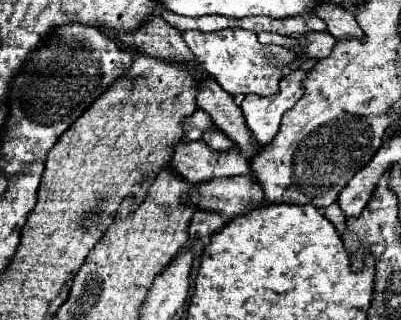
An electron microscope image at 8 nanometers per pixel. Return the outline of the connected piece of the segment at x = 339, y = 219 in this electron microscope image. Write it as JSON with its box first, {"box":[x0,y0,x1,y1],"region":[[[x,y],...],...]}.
{"box":[323,203,345,233],"region":[[[333,203],[333,205],[329,205],[325,211],[323,211],[323,215],[335,225],[335,229],[339,231],[339,233],[343,233],[345,231],[345,215],[343,215],[343,211],[339,209],[339,205],[337,203]]]}

